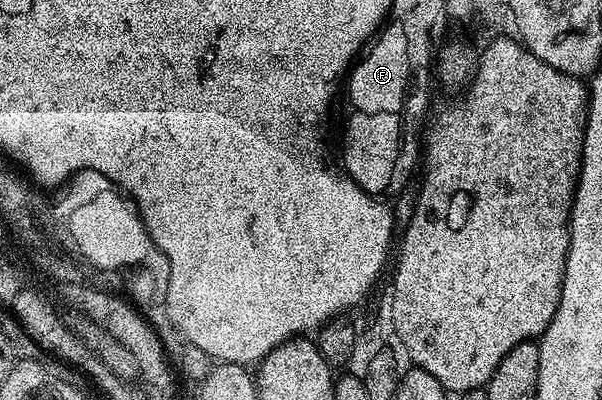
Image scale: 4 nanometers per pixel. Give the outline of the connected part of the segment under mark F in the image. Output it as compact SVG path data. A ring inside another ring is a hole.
M393 21L387 23L371 41L365 54L353 65L346 82L346 89L348 88L348 94L353 104L351 107L362 113L390 112L400 114L407 101L406 84L410 82L410 57L408 56L408 40L405 39L404 26Z

